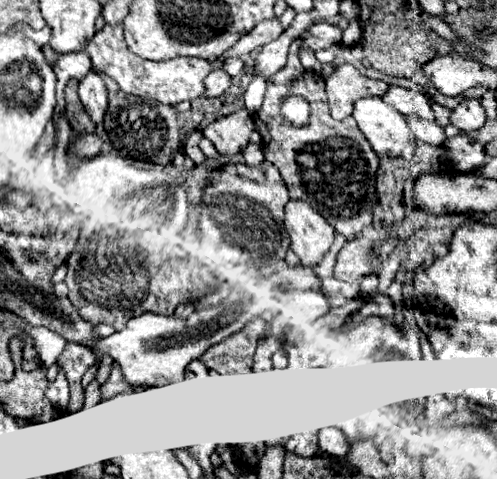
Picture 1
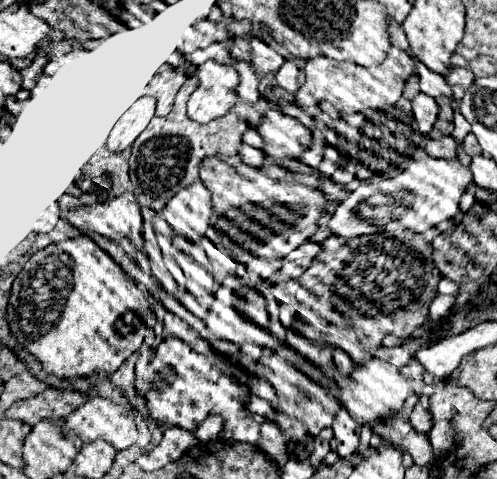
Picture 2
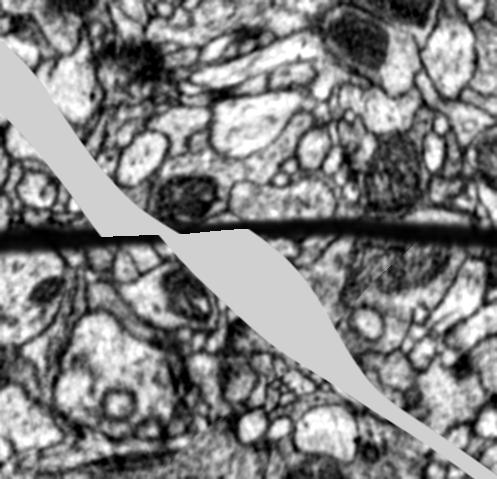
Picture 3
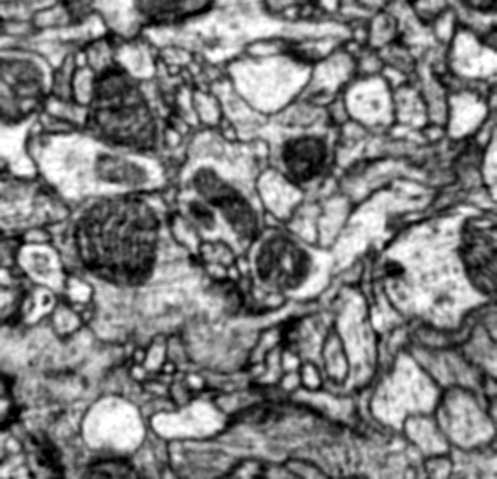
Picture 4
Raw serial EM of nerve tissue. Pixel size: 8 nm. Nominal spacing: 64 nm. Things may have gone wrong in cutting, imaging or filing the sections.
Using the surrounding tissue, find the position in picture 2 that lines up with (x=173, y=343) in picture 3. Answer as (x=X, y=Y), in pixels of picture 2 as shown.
(x=236, y=351)

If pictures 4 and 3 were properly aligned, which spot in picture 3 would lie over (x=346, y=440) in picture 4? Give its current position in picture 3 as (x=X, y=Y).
(x=99, y=472)

